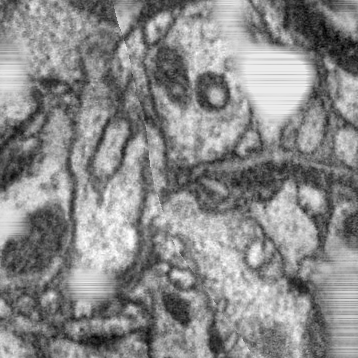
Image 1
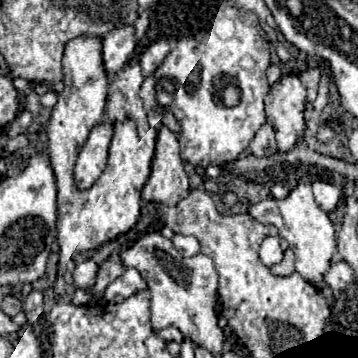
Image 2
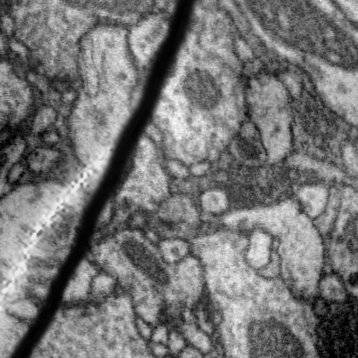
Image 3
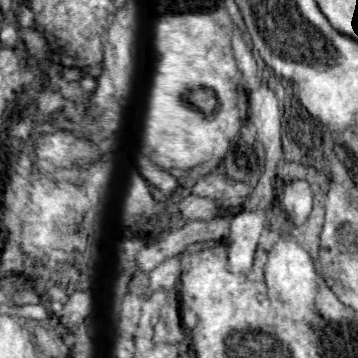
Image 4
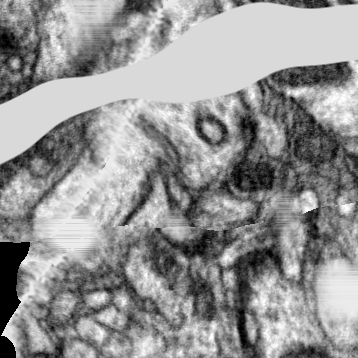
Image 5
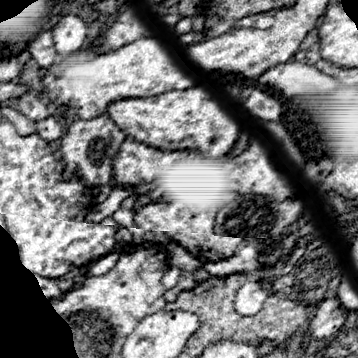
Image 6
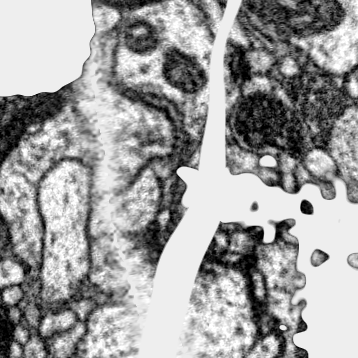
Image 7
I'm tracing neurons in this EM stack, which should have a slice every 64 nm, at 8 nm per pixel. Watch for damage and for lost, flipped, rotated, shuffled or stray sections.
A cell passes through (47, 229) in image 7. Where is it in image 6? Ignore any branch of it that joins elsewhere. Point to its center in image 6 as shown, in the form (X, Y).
(148, 67)

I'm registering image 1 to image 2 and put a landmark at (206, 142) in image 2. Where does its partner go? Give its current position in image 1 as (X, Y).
(191, 143)

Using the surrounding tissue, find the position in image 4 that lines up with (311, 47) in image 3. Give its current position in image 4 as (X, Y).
(300, 57)

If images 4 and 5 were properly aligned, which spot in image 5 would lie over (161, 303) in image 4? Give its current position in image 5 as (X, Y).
(224, 320)

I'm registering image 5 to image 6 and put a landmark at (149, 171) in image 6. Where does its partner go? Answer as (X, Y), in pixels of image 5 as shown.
(159, 218)

